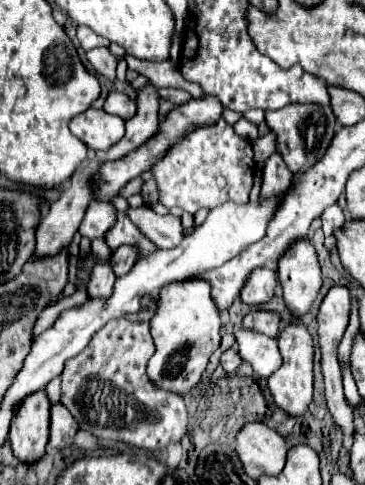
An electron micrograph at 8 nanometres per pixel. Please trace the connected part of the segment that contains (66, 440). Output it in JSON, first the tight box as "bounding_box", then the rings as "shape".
{"bounding_box":[49,404,79,448],"shape":[[[61,404],[51,406],[51,432],[49,432],[49,446],[53,448],[67,448],[73,444],[79,426],[77,420],[65,410]]]}

